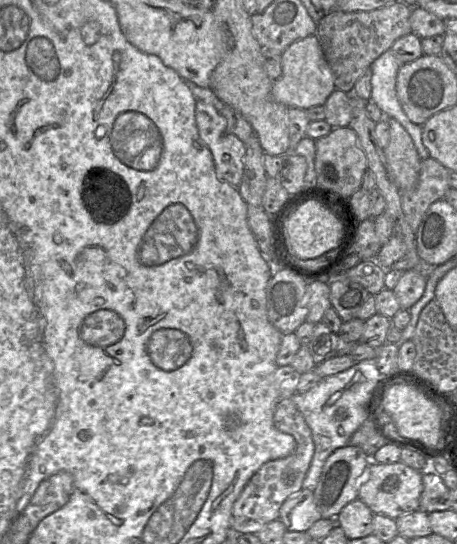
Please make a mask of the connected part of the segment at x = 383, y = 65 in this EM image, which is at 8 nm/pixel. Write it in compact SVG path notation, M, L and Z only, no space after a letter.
M391 48L373 61L370 66L372 70L370 101L384 112L385 117L395 118L405 128L421 159L426 159L431 156L422 142L422 125L413 123L407 117L398 99L396 81L401 65Z

